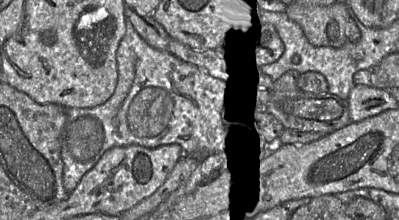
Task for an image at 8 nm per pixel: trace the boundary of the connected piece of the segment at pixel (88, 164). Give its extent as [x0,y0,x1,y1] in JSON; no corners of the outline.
[60,18,240,194]

